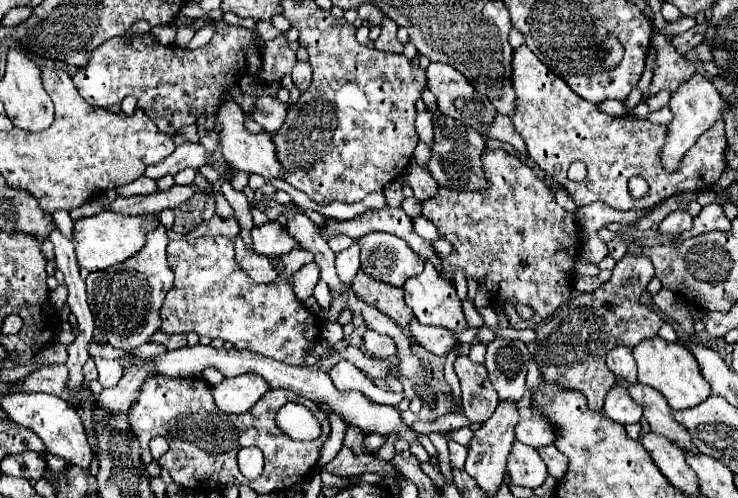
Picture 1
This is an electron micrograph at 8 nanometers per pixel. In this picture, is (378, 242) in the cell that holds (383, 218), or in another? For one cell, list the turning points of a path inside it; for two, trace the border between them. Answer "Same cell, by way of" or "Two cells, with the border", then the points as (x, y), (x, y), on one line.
Two cells, with the border (358, 240), (368, 233), (391, 233), (404, 240), (424, 260)

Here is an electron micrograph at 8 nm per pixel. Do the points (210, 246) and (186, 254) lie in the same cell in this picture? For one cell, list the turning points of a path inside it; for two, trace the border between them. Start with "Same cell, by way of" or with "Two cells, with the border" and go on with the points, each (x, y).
Same cell, by way of (207, 262)

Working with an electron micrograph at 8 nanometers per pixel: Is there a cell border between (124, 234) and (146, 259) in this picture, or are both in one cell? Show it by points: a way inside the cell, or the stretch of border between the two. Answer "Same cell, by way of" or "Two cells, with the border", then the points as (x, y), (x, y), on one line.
Two cells, with the border (91, 272), (111, 268), (111, 266), (128, 260), (128, 257), (135, 256), (146, 244), (147, 234), (156, 229), (159, 223)

